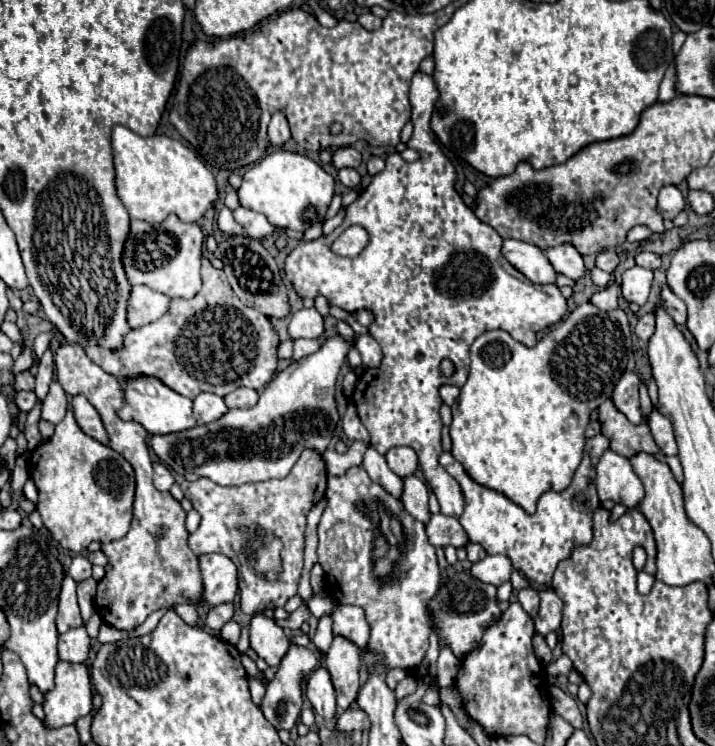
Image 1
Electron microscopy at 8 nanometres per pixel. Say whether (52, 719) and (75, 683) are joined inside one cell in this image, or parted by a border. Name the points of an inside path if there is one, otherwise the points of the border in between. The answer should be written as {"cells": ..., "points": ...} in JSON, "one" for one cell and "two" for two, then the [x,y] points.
{"cells":"one","points":[[59,710]]}

